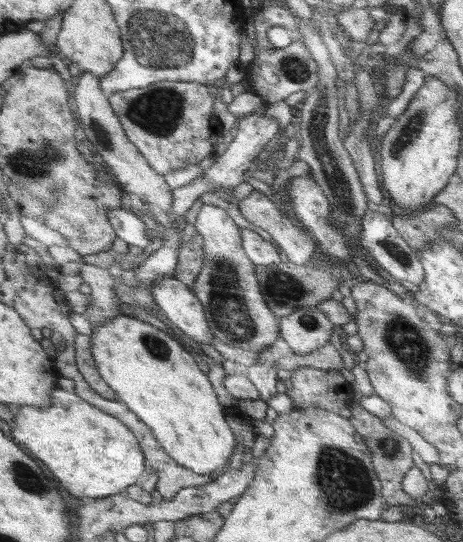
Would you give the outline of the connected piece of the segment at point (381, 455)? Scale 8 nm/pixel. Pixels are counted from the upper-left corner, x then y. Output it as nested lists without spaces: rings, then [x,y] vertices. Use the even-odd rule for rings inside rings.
[[[356,402],[352,404],[350,423],[357,429],[359,435],[365,441],[366,447],[371,452],[371,459],[375,467],[375,472],[381,480],[382,496],[391,506],[409,506],[415,503],[415,499],[403,492],[402,479],[413,468],[413,459],[411,459],[411,445],[401,435],[387,428],[381,423],[381,418],[373,415],[371,412],[360,407]]]

